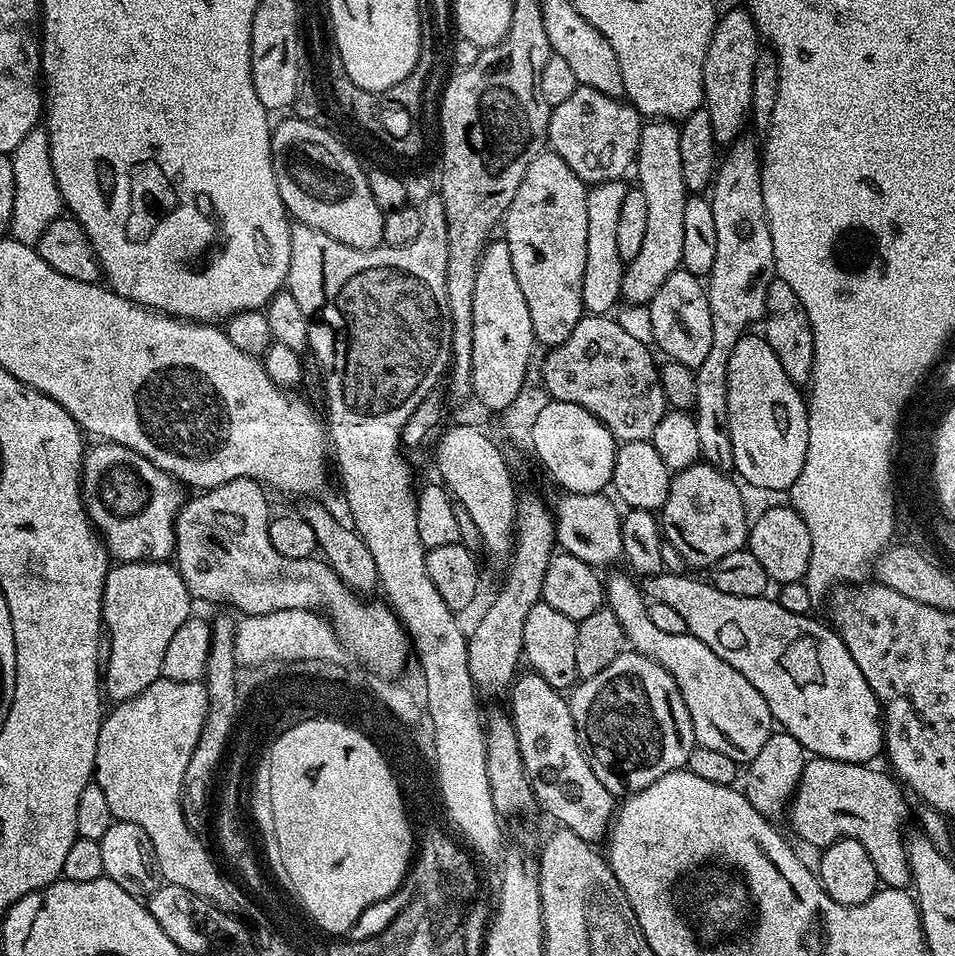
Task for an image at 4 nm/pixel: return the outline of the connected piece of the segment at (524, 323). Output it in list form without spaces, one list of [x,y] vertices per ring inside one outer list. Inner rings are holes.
[[[503,238],[488,240],[476,269],[472,396],[482,407],[500,414],[526,385],[536,335],[530,322],[530,306],[526,306],[526,297],[514,275],[514,262],[510,262],[510,246]]]

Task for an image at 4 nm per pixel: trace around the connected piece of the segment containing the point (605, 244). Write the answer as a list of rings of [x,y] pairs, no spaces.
[[[623,179],[607,180],[588,188],[586,198],[586,274],[582,274],[582,300],[588,314],[608,314],[621,303],[626,262],[618,254],[618,214],[629,185]]]

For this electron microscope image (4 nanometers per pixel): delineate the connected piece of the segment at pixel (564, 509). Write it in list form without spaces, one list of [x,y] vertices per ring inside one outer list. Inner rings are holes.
[[[595,492],[594,494],[560,494],[554,504],[554,517],[556,525],[556,541],[563,551],[574,554],[574,558],[582,558],[582,562],[593,566],[601,566],[600,564],[612,564],[617,559],[623,557],[624,546],[622,544],[622,530],[620,522],[622,519],[621,513],[616,513],[617,505],[611,499],[607,500],[607,495]]]

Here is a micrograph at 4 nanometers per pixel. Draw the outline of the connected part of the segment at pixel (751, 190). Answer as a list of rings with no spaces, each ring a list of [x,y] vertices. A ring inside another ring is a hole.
[[[748,134],[741,135],[739,140],[733,140],[727,145],[725,154],[719,161],[715,177],[710,185],[710,199],[712,201],[712,209],[714,210],[714,231],[718,237],[718,247],[714,254],[714,266],[706,277],[706,291],[708,294],[708,323],[712,325],[712,339],[708,342],[708,353],[706,354],[706,362],[695,365],[696,373],[696,389],[698,390],[698,398],[696,399],[696,407],[694,409],[694,419],[698,426],[698,446],[703,463],[714,466],[721,470],[732,468],[734,462],[734,442],[730,442],[730,406],[728,405],[728,367],[730,366],[730,354],[734,354],[734,346],[738,346],[738,342],[749,331],[748,324],[759,325],[764,318],[764,307],[766,306],[766,290],[770,290],[770,282],[777,279],[776,263],[774,262],[774,242],[770,238],[770,226],[768,225],[768,215],[766,214],[766,202],[762,198],[762,152],[754,141],[748,137]]]

